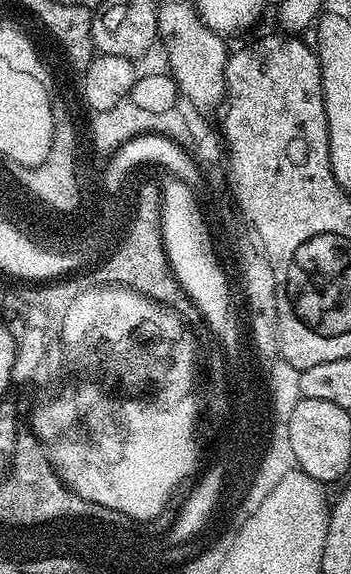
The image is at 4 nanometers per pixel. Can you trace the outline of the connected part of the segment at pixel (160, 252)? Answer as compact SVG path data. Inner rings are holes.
M146 194L142 198L142 210L138 210L138 222L131 231L126 246L121 248L117 257L109 258L106 262L104 274L113 284L129 286L138 294L151 298L153 302L160 302L169 310L175 310L191 328L201 327L202 315L199 314L194 302L178 283L174 270L166 255L166 246L162 242L162 230L164 227L164 215L161 212L161 198L154 194Z

